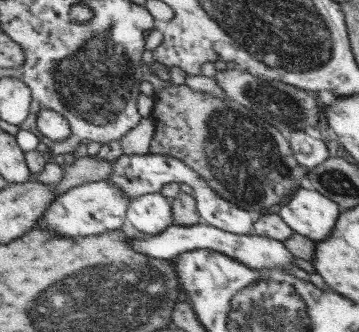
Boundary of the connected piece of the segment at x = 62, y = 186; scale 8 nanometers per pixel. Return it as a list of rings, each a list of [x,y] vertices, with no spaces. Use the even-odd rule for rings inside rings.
[[[77,155],[76,161],[64,170],[62,180],[54,187],[56,196],[66,194],[77,186],[107,180],[114,172],[114,161],[96,157]]]

